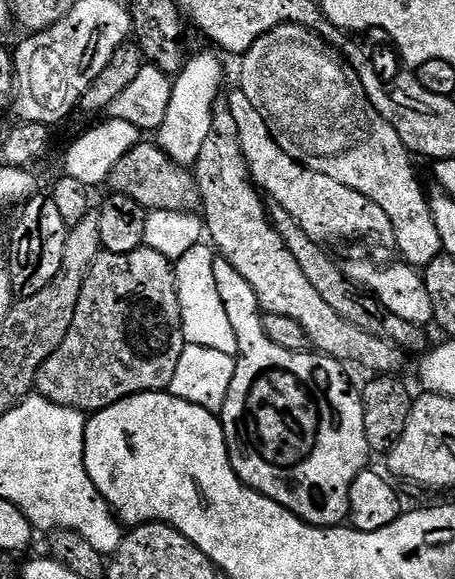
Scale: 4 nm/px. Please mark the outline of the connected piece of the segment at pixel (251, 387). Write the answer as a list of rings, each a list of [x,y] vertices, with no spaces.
[[[217,257],[214,261],[214,284],[218,284],[218,296],[222,296],[222,308],[226,308],[226,316],[230,316],[234,336],[238,336],[234,378],[218,415],[224,426],[234,472],[244,485],[285,506],[310,526],[339,526],[347,519],[353,530],[378,532],[397,522],[402,507],[395,488],[382,475],[364,470],[370,457],[364,400],[361,391],[357,387],[355,390],[344,375],[345,367],[326,354],[287,350],[274,344],[264,331],[264,319],[254,288],[238,276],[225,258]]]

